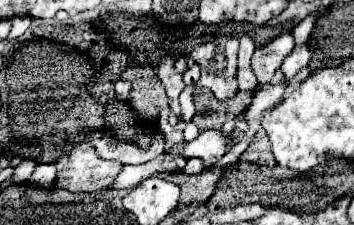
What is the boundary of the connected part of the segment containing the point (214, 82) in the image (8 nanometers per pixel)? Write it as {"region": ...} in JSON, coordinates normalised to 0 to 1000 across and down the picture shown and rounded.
{"region":[[[669,160],[602,169],[585,196],[556,204],[540,231],[540,258],[568,293],[568,347],[551,382],[590,391],[613,444],[658,436],[675,409],[669,382]]]}

